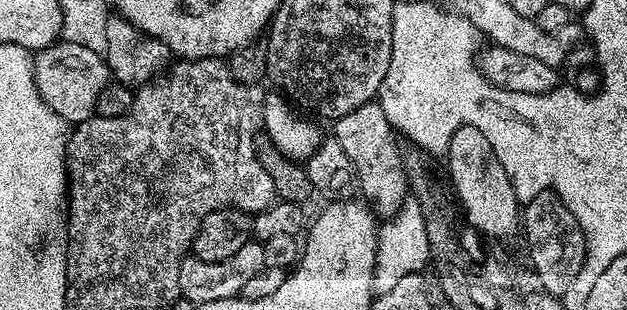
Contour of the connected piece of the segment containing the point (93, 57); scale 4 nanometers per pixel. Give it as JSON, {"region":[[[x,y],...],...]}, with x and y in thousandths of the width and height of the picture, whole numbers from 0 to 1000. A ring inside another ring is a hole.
{"region":[[[96,126],[54,171],[56,265],[69,319],[108,403],[118,406],[153,371],[152,345],[161,297],[179,268],[179,232],[163,177],[137,148]]]}

